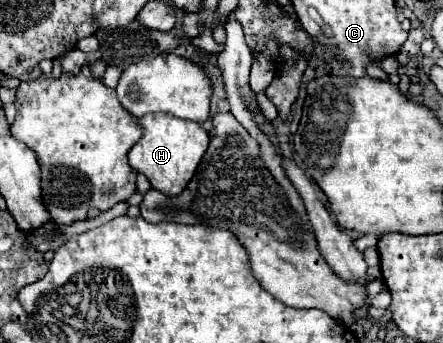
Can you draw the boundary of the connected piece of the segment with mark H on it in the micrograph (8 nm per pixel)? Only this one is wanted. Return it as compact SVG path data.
M150 113L140 119L140 125L144 129L142 139L130 149L128 161L130 165L146 175L152 189L162 191L164 195L180 195L184 187L190 183L202 155L208 147L208 133L206 129L196 121L186 121L180 117L172 117L166 113Z

